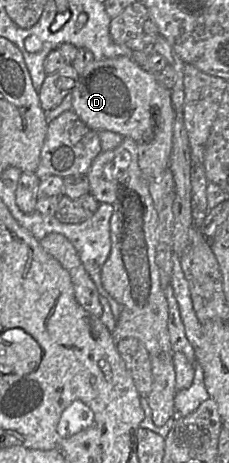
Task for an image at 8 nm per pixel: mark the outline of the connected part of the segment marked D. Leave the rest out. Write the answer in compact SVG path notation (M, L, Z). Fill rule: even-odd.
M127 56L91 61L72 92L72 110L91 129L108 130L130 137L138 143L153 134L154 111L161 99L160 84L154 74Z

